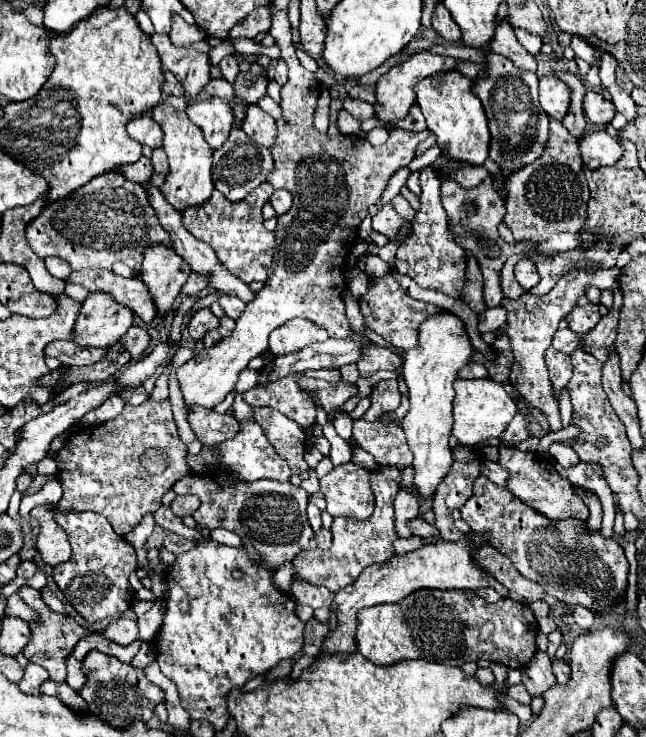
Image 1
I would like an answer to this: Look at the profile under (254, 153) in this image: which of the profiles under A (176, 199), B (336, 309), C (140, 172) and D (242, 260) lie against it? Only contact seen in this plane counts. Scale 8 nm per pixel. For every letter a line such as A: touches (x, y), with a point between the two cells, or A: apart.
A: touches (211, 170)
B: touches (273, 164)
C: apart
D: touches (239, 199)

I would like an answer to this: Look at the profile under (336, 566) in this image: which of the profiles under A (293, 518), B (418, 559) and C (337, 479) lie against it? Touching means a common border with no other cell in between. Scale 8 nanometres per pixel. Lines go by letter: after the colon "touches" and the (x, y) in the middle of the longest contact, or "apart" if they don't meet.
A: touches (300, 551)
B: touches (362, 572)
C: touches (373, 507)

